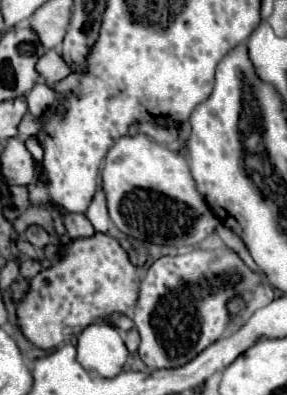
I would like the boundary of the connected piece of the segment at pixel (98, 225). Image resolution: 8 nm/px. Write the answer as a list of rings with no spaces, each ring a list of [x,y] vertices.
[[[101,182],[97,186],[97,192],[93,196],[93,202],[87,208],[87,218],[91,220],[93,228],[97,232],[107,232],[109,226],[109,214],[107,214],[107,204],[105,204],[105,192],[101,188]]]

